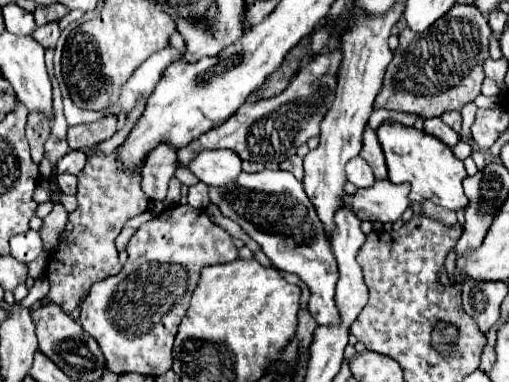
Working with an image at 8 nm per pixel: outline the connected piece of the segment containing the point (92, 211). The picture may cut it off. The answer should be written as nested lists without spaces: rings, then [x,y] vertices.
[[[93,152],[87,158],[85,168],[79,174],[77,186],[77,208],[69,212],[65,232],[59,236],[59,246],[51,254],[51,260],[45,270],[45,278],[51,288],[47,294],[49,304],[57,304],[65,314],[71,314],[89,288],[113,274],[119,274],[121,262],[117,258],[115,238],[121,232],[123,224],[149,210],[151,200],[141,190],[141,166],[125,168],[115,152]]]

